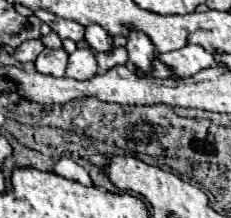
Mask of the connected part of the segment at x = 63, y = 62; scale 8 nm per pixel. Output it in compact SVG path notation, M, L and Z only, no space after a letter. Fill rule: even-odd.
M44 48L40 56L34 60L36 70L40 74L50 74L50 76L64 76L66 66L68 66L68 52L64 48Z

